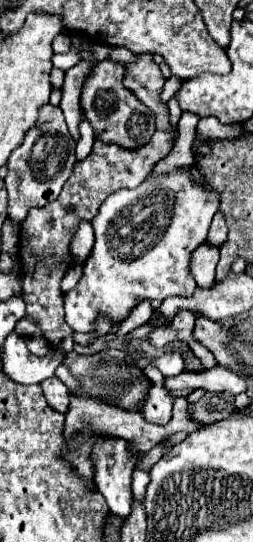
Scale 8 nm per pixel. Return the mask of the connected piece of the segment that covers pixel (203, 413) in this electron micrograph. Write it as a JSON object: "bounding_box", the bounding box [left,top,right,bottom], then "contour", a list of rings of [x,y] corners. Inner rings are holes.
{"bounding_box":[188,393,234,425],"contour":[[[206,393],[198,403],[188,407],[192,417],[204,425],[228,419],[234,413],[234,395],[232,393]]]}

